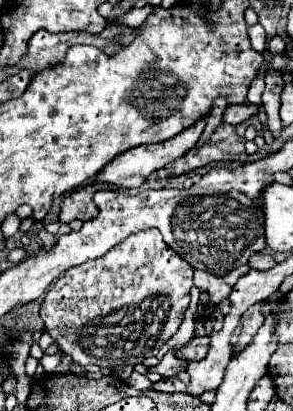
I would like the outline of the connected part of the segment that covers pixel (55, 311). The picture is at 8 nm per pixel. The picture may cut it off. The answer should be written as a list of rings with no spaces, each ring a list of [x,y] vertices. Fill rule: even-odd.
[[[149,228],[125,238],[101,258],[65,270],[65,274],[57,278],[53,288],[47,292],[41,304],[41,318],[45,322],[45,330],[59,344],[59,350],[63,354],[69,354],[75,364],[97,364],[109,368],[123,364],[135,366],[145,358],[157,356],[163,342],[177,332],[183,314],[189,306],[191,286],[193,268],[165,244],[159,230]],[[157,296],[161,296],[167,306],[139,306],[143,300]]]

